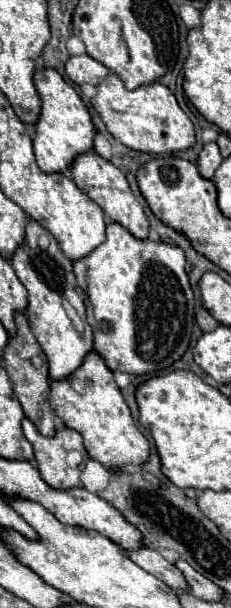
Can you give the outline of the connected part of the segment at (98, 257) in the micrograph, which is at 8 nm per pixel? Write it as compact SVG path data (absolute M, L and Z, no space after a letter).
M119 223L107 225L107 241L91 255L73 263L79 287L89 299L87 323L93 327L95 351L103 357L111 371L131 375L153 375L169 369L189 347L191 329L195 323L193 291L185 273L185 253L177 245L139 241Z

